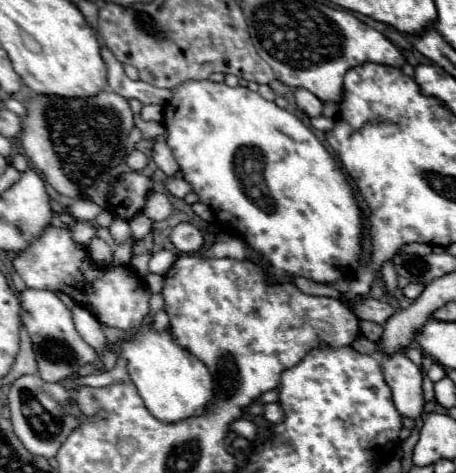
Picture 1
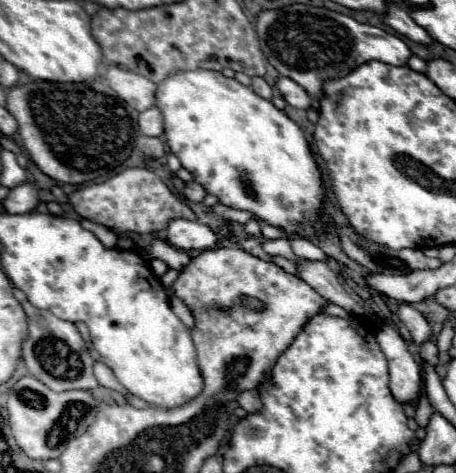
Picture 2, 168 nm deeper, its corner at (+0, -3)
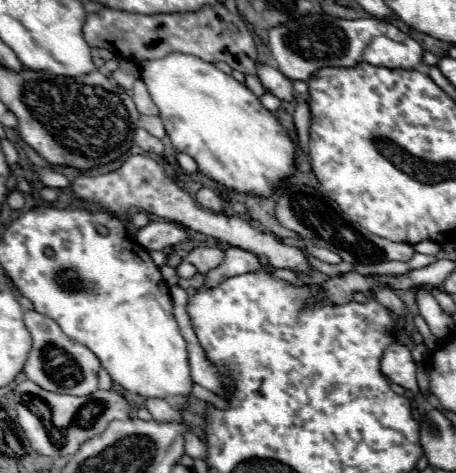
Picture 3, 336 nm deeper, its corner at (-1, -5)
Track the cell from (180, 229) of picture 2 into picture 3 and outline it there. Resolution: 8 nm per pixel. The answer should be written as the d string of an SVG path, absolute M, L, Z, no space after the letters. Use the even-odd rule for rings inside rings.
M156 220L156 222L146 224L144 228L134 228L132 222L128 222L126 226L130 232L134 232L136 242L142 244L146 250L164 250L168 246L176 246L176 244L188 240L182 226L178 226L174 222Z

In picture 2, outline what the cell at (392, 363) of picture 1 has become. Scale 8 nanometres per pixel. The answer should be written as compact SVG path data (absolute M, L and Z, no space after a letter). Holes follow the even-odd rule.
M383 324L377 332L377 344L389 362L389 386L393 398L399 404L415 404L421 390L421 366L413 360L407 342L395 328Z

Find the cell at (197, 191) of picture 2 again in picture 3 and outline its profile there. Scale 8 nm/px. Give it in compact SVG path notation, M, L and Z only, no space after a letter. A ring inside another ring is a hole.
M202 188L198 194L196 194L196 200L200 206L212 210L212 212L222 212L224 208L224 200L210 188Z

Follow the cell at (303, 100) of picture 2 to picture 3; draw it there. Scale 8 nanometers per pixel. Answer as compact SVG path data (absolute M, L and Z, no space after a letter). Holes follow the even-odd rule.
M258 64L256 66L256 76L260 78L262 86L272 92L276 98L280 100L292 100L294 94L292 94L292 82L276 68L268 66L268 64Z

